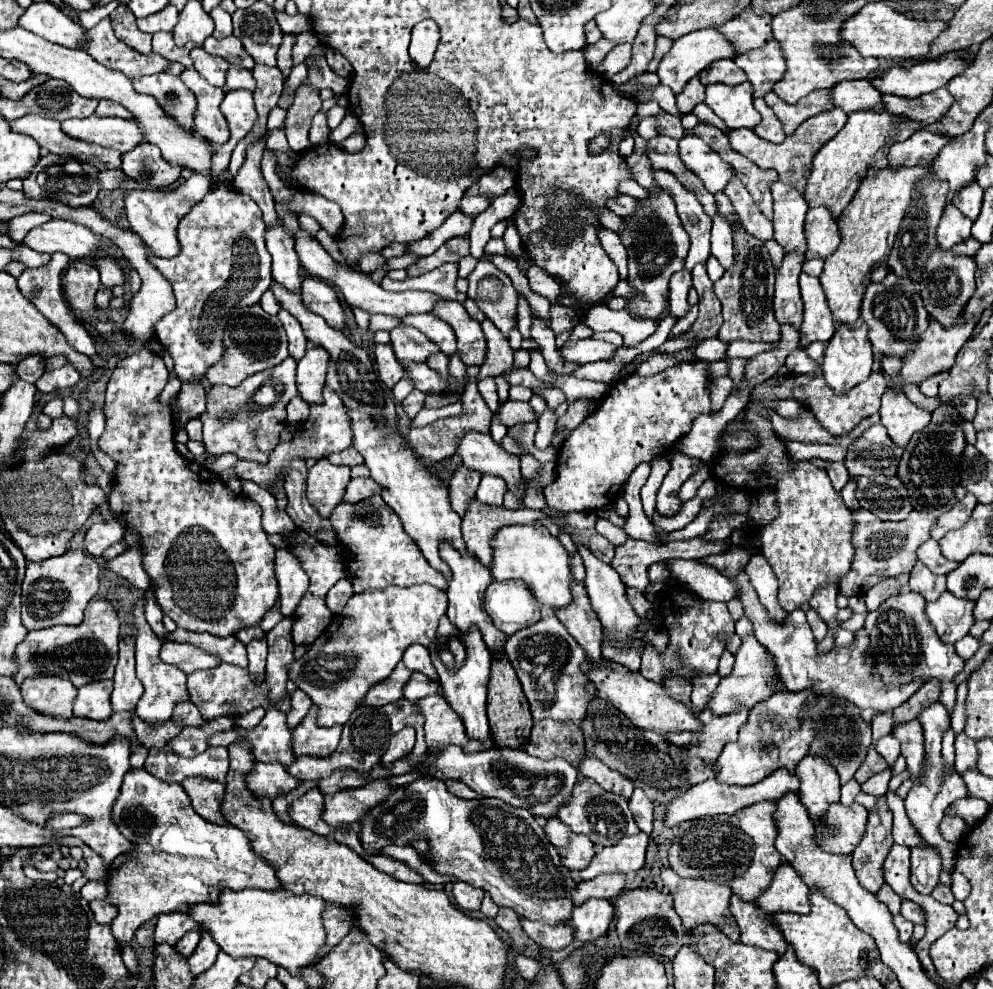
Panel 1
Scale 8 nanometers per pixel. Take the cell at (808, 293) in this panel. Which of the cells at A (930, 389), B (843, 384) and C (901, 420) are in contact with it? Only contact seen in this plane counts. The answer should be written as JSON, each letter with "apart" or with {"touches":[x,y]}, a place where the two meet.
{"A":"apart","B":{"touches":[833,333]},"C":"apart"}

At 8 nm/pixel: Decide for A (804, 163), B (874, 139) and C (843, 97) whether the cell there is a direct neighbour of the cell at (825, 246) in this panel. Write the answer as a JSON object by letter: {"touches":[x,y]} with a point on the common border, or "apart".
{"A":"apart","B":{"touches":[826,208]},"C":"apart"}

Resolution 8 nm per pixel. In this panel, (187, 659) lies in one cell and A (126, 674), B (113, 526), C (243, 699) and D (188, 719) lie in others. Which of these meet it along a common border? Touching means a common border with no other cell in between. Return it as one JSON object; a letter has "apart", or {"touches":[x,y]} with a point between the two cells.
{"A":"apart","B":"apart","C":{"touches":[204,669]},"D":"apart"}

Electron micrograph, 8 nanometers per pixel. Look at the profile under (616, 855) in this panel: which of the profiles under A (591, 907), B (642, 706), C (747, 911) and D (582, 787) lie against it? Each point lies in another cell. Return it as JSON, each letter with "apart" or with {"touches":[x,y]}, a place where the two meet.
{"A":"apart","B":"apart","C":"apart","D":{"touches":[619,840]}}

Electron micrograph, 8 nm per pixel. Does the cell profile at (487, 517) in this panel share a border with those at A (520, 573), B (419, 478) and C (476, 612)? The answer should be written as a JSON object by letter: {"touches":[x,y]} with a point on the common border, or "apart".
{"A":{"touches":[500,529]},"B":{"touches":[462,536]},"C":{"touches":[478,560]}}

